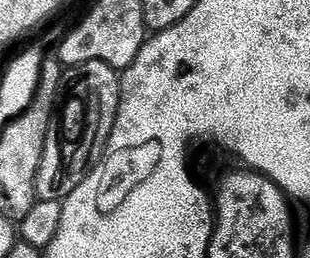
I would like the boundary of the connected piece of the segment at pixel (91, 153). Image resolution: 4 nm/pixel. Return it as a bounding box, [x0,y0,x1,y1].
[35,60,119,202]

